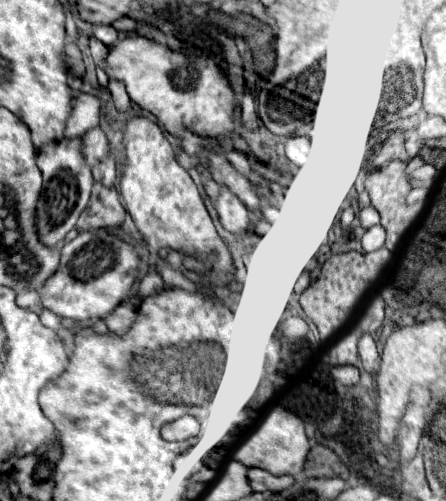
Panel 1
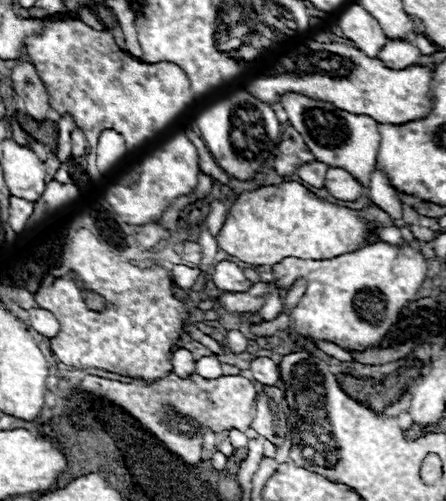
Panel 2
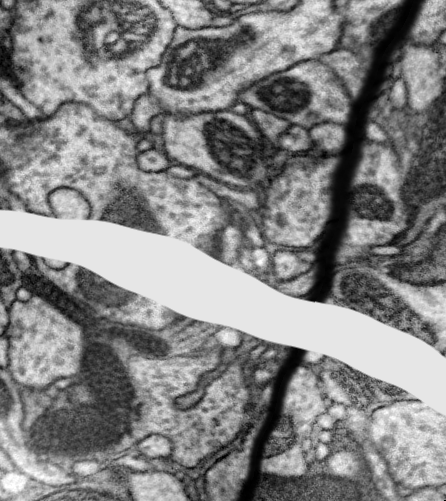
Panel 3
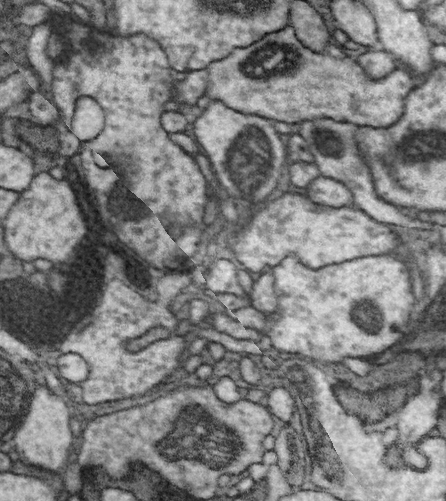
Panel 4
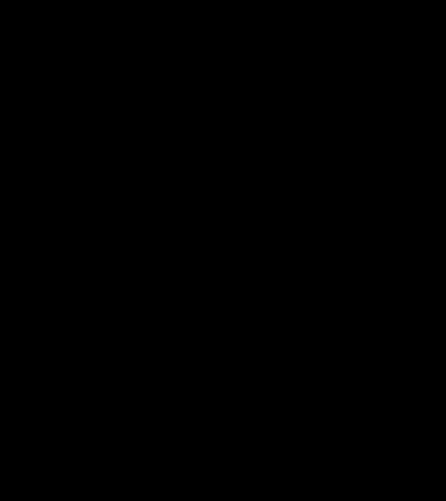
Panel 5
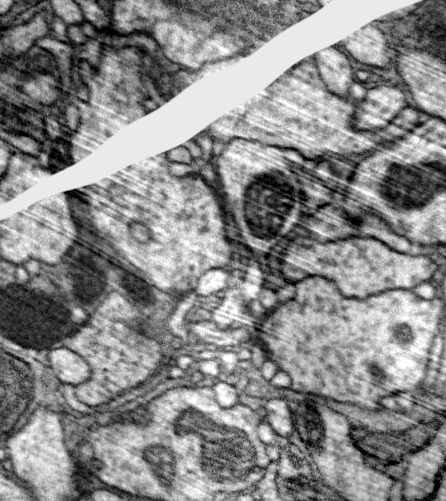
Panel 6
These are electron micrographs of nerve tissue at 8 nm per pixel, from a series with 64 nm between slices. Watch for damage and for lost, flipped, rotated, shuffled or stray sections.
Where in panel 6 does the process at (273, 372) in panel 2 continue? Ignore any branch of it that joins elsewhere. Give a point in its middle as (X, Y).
(279, 416)

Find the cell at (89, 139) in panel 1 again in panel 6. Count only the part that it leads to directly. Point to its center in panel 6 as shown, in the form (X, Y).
(331, 224)

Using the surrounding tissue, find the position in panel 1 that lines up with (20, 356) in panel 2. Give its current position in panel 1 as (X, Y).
(408, 352)

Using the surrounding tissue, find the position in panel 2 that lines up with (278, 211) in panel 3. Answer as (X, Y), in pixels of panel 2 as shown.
(247, 223)

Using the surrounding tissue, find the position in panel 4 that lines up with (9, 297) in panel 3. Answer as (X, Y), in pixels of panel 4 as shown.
(43, 163)

